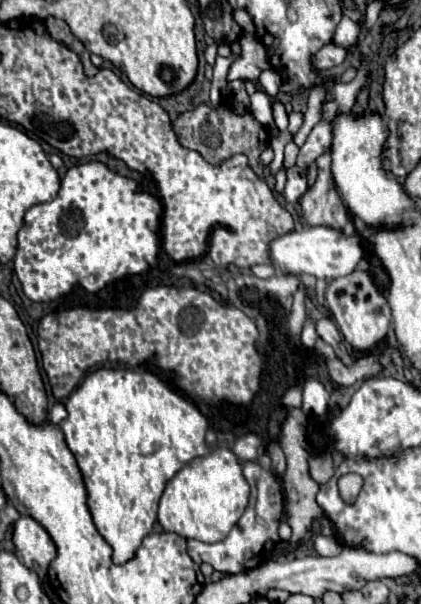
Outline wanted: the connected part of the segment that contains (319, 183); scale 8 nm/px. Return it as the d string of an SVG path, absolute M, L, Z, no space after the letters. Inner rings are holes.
M324 152L316 158L318 176L312 188L302 196L300 206L308 224L312 226L332 226L342 230L350 220L348 208L334 184L330 170L330 152Z

